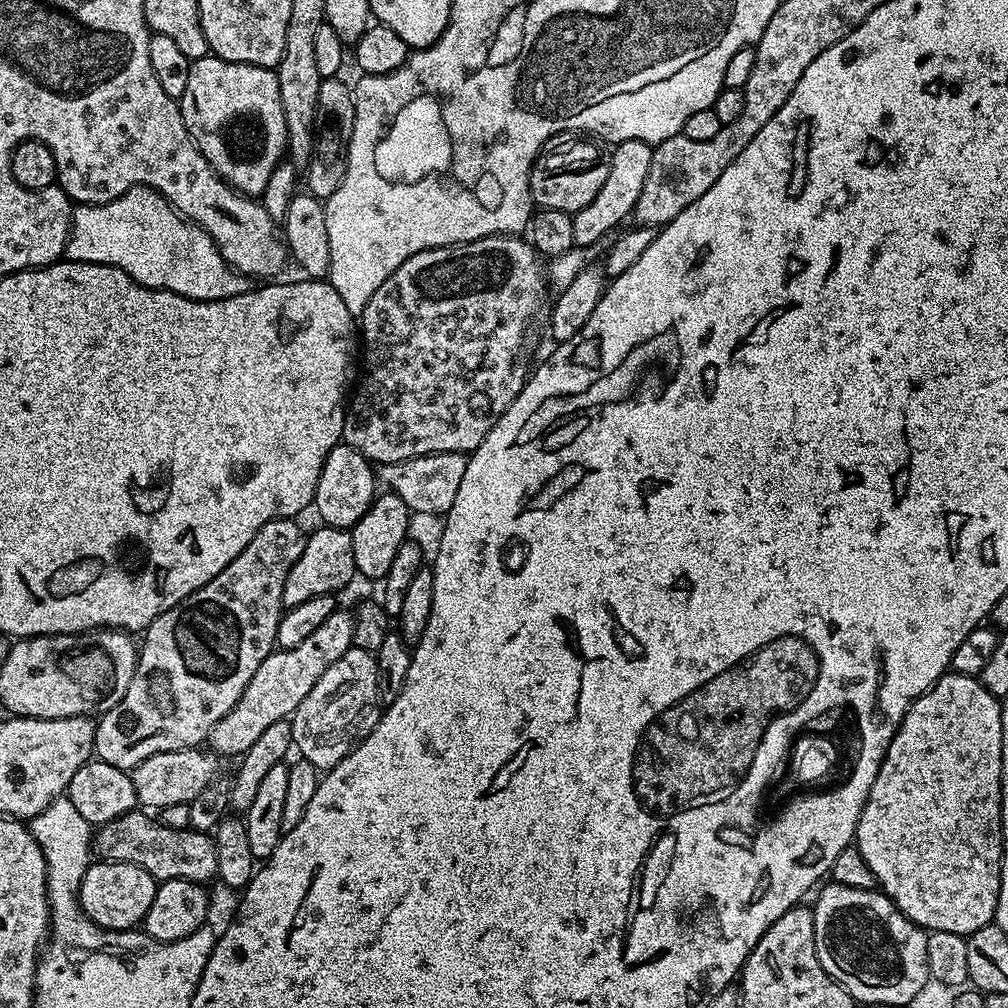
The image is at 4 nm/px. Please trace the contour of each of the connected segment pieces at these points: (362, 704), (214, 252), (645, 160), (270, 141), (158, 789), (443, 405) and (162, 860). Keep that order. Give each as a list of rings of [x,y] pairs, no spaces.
[[[349,648],[334,666],[314,682],[314,690],[302,698],[290,717],[292,742],[299,759],[318,770],[333,768],[349,756],[361,740],[366,739],[380,721],[382,705],[378,694],[378,674],[373,653]]]
[[[132,188],[114,202],[105,204],[76,204],[70,215],[72,230],[68,237],[67,259],[81,260],[83,264],[109,264],[122,269],[145,288],[162,288],[191,300],[225,300],[250,290],[249,277],[227,264],[210,234],[196,224],[189,224],[167,198],[152,188]]]
[[[621,140],[613,148],[616,149],[611,149],[610,171],[606,173],[606,182],[602,182],[602,190],[598,190],[598,194],[594,194],[594,202],[590,202],[586,206],[582,206],[582,210],[572,213],[574,245],[577,248],[590,248],[599,245],[598,242],[603,236],[610,235],[609,237],[611,237],[621,227],[619,224],[627,216],[629,219],[635,213],[638,197],[642,195],[646,173],[650,170],[653,145],[641,140]]]
[[[211,54],[203,56],[201,60],[192,61],[190,66],[190,78],[186,85],[186,94],[182,94],[182,98],[178,101],[180,113],[182,114],[182,122],[186,126],[186,130],[192,135],[192,140],[198,146],[198,150],[206,158],[206,162],[214,169],[217,176],[224,180],[232,188],[238,192],[244,193],[246,196],[253,198],[259,197],[266,190],[266,182],[270,182],[270,178],[274,174],[274,170],[285,159],[286,149],[288,147],[288,131],[286,130],[286,114],[282,110],[282,94],[278,92],[278,78],[275,71],[270,68],[259,68],[253,64],[235,64],[229,60],[223,60],[220,56]]]
[[[184,748],[182,751],[166,751],[146,758],[130,775],[134,782],[137,803],[148,810],[159,810],[170,805],[187,804],[198,796],[221,773],[221,757],[200,748]]]
[[[519,235],[487,236],[481,240],[472,240],[469,244],[427,248],[402,262],[402,266],[398,266],[398,270],[394,270],[394,274],[390,274],[390,278],[386,278],[386,282],[382,282],[378,290],[374,290],[374,298],[370,298],[363,316],[358,320],[358,328],[362,333],[362,348],[365,348],[364,377],[356,388],[356,397],[353,400],[351,397],[344,414],[343,443],[358,450],[376,466],[397,464],[430,454],[470,454],[484,441],[488,431],[496,425],[498,418],[502,418],[504,411],[524,388],[526,373],[529,371],[528,360],[524,357],[524,343],[528,340],[528,327],[531,326],[532,319],[539,314],[540,307],[544,304],[544,288],[546,289],[545,265],[538,253],[528,245],[528,241]]]
[[[133,810],[114,822],[99,825],[94,836],[94,848],[101,861],[122,862],[142,866],[158,882],[189,880],[204,884],[216,876],[218,854],[216,841],[209,833],[193,832],[191,828],[171,828],[144,810]]]

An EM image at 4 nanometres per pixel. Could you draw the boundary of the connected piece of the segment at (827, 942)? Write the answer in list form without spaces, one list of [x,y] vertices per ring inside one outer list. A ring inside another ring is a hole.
[[[828,882],[815,896],[816,904],[811,905],[814,942],[818,962],[822,962],[826,974],[836,979],[861,1005],[908,1006],[930,981],[927,964],[929,933],[906,918],[895,902],[879,890],[854,890],[854,886]]]

